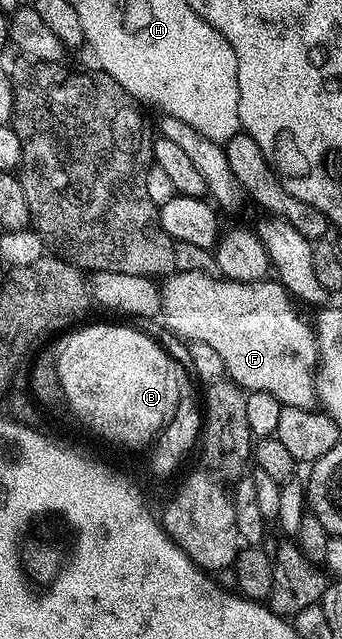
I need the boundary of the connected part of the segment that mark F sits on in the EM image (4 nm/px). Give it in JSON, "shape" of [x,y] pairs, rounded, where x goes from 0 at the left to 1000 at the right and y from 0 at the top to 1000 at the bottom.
{"shape":[[[515,424],[503,432],[480,433],[468,454],[468,493],[482,495],[485,510],[541,535],[596,535],[632,548],[640,560],[652,560],[661,590],[684,601],[719,615],[789,613],[825,635],[918,637],[927,626],[927,531],[906,505],[901,510],[857,485],[860,474],[830,446],[798,435],[713,444],[579,426]]]}

